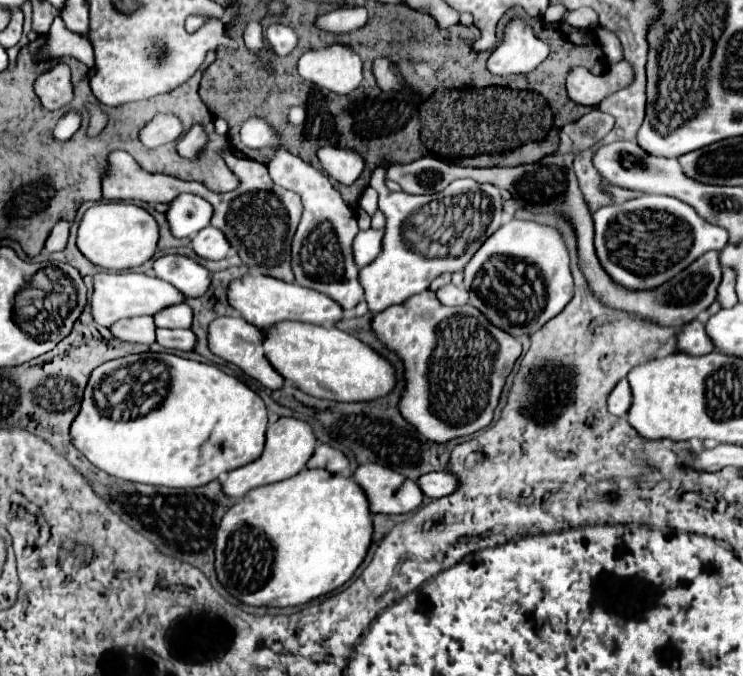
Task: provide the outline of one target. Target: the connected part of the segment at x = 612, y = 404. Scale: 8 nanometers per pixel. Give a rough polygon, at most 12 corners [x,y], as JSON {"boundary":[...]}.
{"boundary":[[623,378],[609,394],[609,412],[627,416],[633,392]]}

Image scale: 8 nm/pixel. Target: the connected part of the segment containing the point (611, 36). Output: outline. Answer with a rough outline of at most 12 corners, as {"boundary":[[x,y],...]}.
{"boundary":[[599,28],[601,48],[609,64],[623,58],[621,40],[607,28]]}

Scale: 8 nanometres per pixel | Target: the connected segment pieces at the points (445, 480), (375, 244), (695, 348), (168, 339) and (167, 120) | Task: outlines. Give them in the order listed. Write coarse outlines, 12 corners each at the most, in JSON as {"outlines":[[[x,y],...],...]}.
{"outlines":[[[449,470],[419,478],[419,488],[429,498],[457,490],[457,476]],[[369,228],[353,240],[359,268],[381,254],[383,230]],[[699,320],[685,324],[677,350],[699,356],[715,350]],[[157,330],[157,344],[193,350],[193,330]],[[155,116],[141,130],[145,146],[157,148],[181,136],[175,116]]]}

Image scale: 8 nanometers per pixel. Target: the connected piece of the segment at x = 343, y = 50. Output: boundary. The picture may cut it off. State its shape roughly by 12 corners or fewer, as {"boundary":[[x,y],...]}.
{"boundary":[[331,44],[309,50],[300,76],[337,94],[361,82],[361,58]]}

